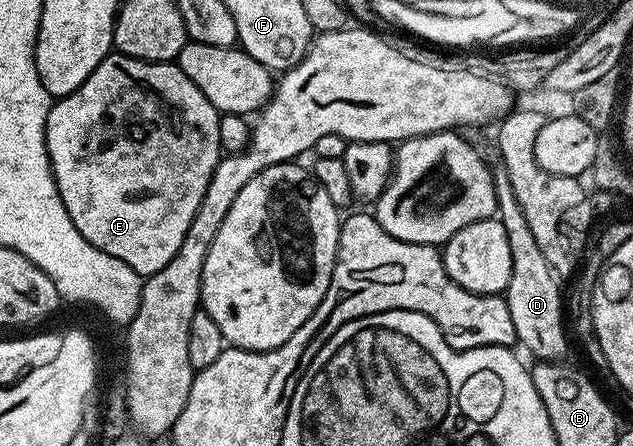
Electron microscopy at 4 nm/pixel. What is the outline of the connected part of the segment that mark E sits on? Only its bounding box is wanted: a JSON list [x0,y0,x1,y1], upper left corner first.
[46,53,223,277]

